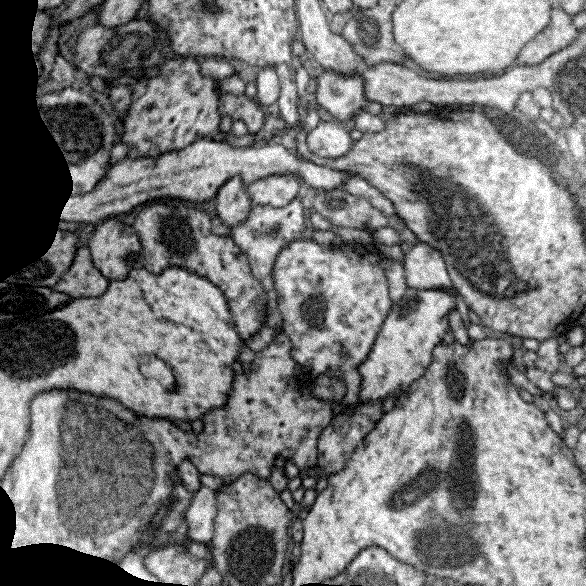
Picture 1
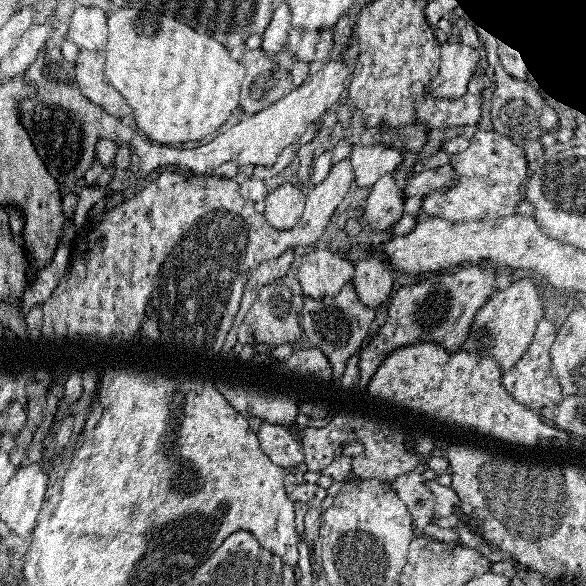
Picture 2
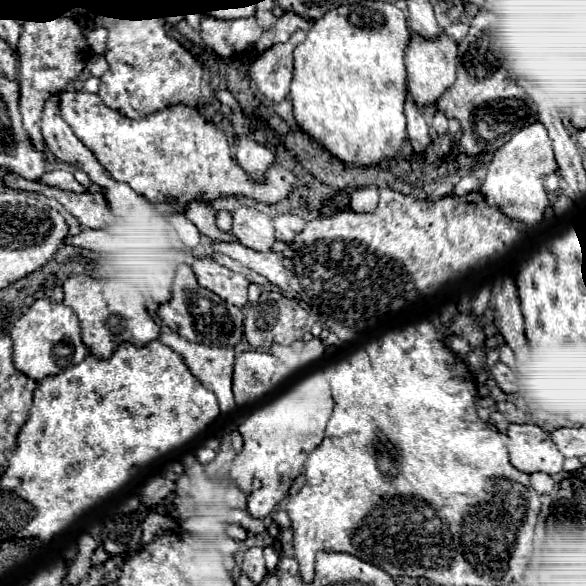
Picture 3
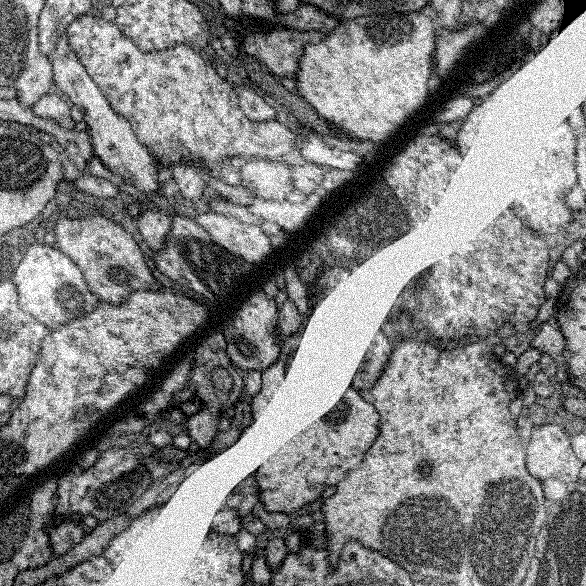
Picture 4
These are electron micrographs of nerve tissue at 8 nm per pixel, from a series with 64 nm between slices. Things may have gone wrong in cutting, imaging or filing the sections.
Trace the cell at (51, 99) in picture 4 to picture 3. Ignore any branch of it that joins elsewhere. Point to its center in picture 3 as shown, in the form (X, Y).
(65, 180)

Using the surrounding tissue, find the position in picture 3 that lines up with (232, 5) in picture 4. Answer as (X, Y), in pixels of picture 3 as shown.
(225, 38)

